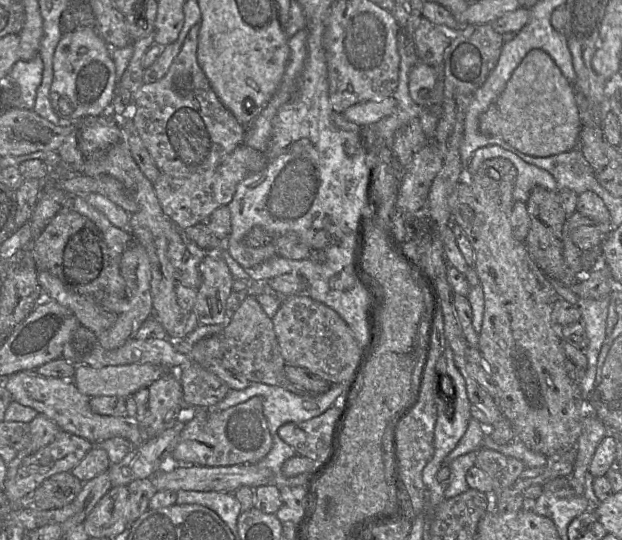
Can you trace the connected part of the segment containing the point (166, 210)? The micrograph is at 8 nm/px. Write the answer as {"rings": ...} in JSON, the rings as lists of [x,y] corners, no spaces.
{"rings":[[[242,143],[212,170],[183,178],[160,173],[153,187],[164,215],[184,231],[205,222],[217,208],[228,205],[237,185],[249,175],[263,170],[266,163],[267,158],[263,152]]]}

